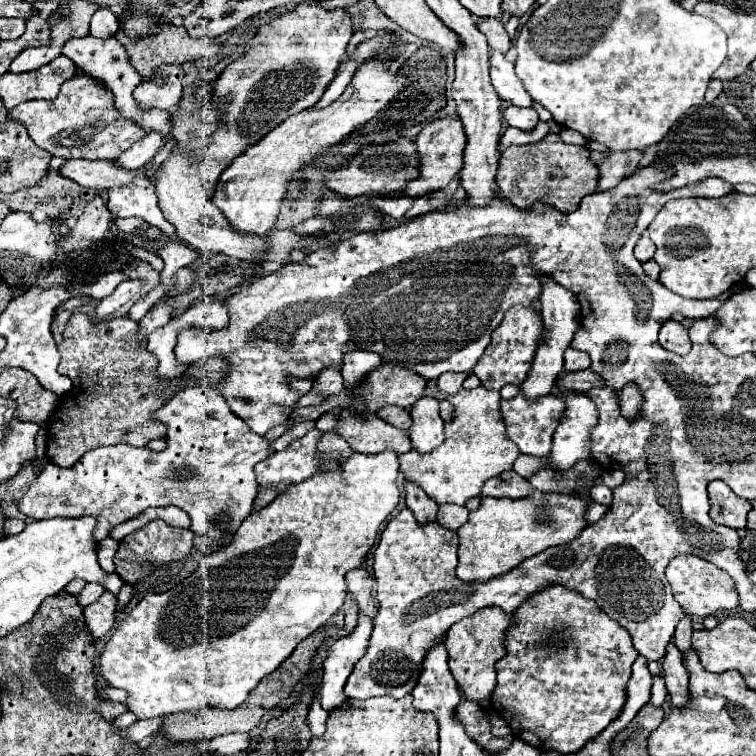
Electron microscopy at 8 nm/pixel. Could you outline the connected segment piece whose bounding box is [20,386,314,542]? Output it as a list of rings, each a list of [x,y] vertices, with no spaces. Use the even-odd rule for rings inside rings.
[[[188,386],[182,392],[178,392],[170,402],[166,402],[156,414],[160,422],[168,426],[166,442],[168,446],[162,452],[152,452],[150,448],[132,448],[132,446],[106,446],[106,448],[94,448],[84,458],[80,458],[72,468],[60,468],[54,464],[48,464],[30,486],[28,494],[20,500],[20,512],[24,512],[30,518],[42,520],[42,518],[56,518],[56,516],[94,516],[98,520],[98,526],[94,530],[96,540],[108,536],[110,528],[130,520],[138,514],[142,514],[150,506],[178,506],[184,512],[188,512],[192,520],[192,530],[196,534],[208,536],[210,540],[222,540],[230,538],[234,530],[246,520],[246,516],[252,512],[254,498],[258,494],[258,482],[254,476],[254,464],[262,462],[266,456],[270,456],[276,450],[286,450],[292,440],[302,438],[306,432],[314,428],[314,422],[302,422],[294,424],[286,434],[276,438],[274,442],[268,442],[264,436],[254,434],[244,420],[232,414],[228,408],[224,396],[214,386]]]

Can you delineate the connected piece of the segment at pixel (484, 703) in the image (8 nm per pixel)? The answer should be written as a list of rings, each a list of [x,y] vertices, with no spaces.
[[[494,606],[494,608],[482,608],[478,610],[476,614],[456,622],[450,626],[450,630],[446,632],[446,638],[444,638],[444,646],[448,650],[448,662],[450,662],[450,670],[452,670],[452,676],[454,680],[458,682],[462,694],[476,702],[478,706],[482,706],[490,718],[490,728],[492,728],[492,734],[496,738],[506,738],[506,736],[512,736],[512,730],[508,726],[508,722],[494,712],[490,700],[492,692],[494,692],[494,686],[496,686],[496,670],[494,670],[494,664],[506,654],[506,648],[504,648],[504,640],[506,640],[506,632],[508,628],[512,626],[514,622],[514,616],[512,614],[506,614],[502,608]]]

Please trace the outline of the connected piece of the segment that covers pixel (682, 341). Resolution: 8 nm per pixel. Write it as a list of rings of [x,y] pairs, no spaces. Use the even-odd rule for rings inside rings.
[[[666,320],[660,328],[660,346],[674,352],[674,354],[688,354],[692,348],[692,342],[688,338],[688,330],[674,320]]]

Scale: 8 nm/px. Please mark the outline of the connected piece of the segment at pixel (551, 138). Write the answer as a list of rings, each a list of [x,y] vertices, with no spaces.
[[[550,132],[546,138],[534,144],[506,148],[502,152],[496,180],[502,198],[520,210],[528,210],[540,200],[542,204],[568,214],[580,206],[580,200],[586,194],[594,194],[598,190],[598,178],[598,166],[590,160],[590,152],[586,146],[564,144],[558,134]]]

